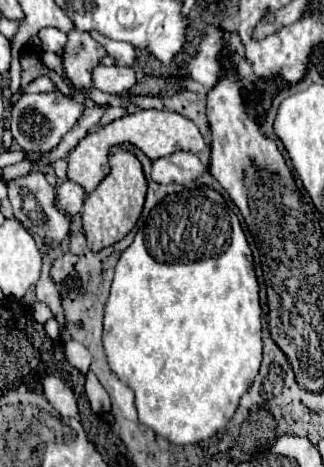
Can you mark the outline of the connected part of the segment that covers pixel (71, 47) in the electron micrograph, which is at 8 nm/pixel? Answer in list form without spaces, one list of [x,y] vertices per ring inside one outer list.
[[[71,30],[67,48],[61,58],[73,86],[93,90],[91,74],[87,74],[87,70],[91,70],[91,66],[97,66],[99,58],[103,56],[105,56],[105,50],[101,44],[85,44],[85,32]]]

